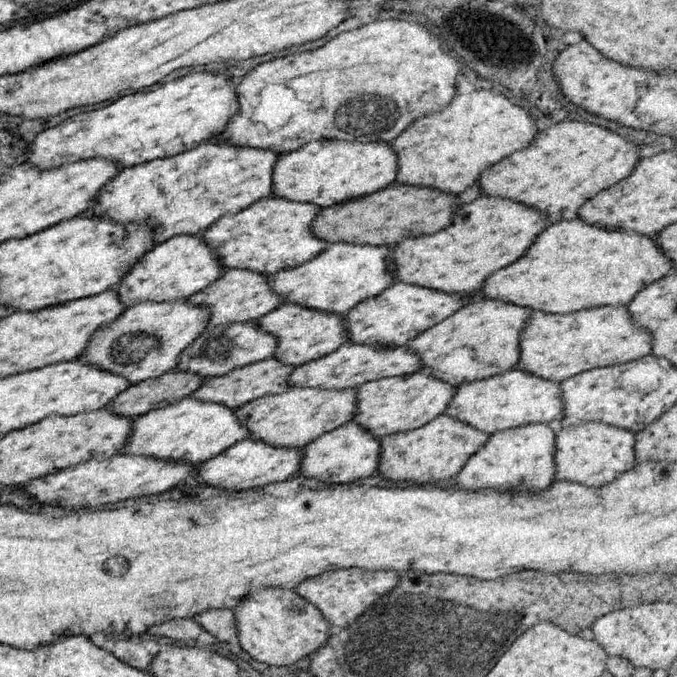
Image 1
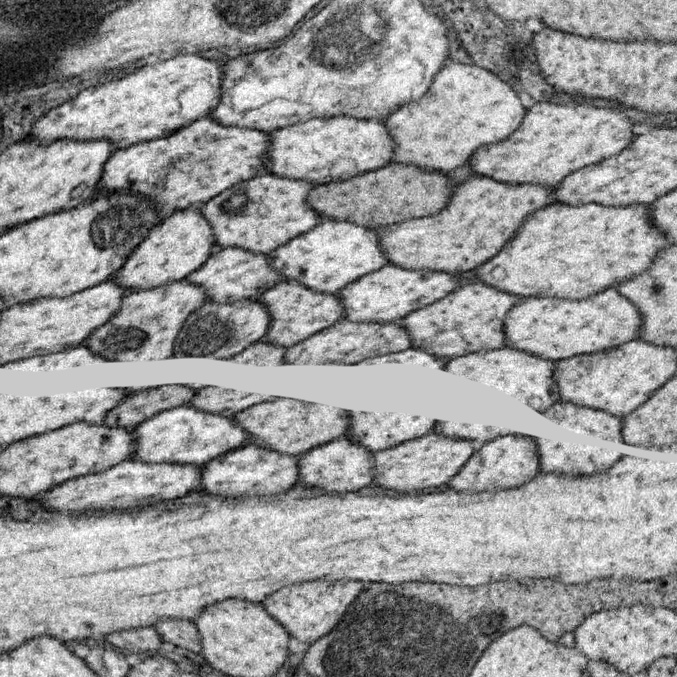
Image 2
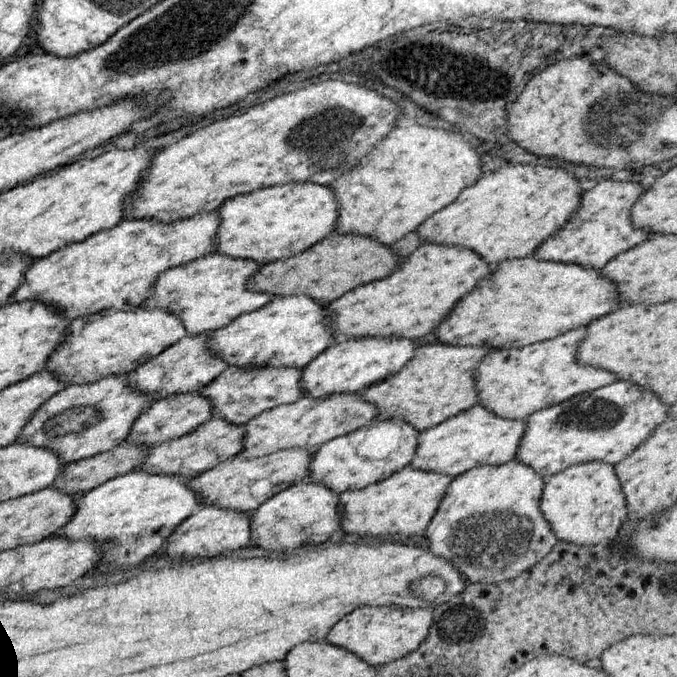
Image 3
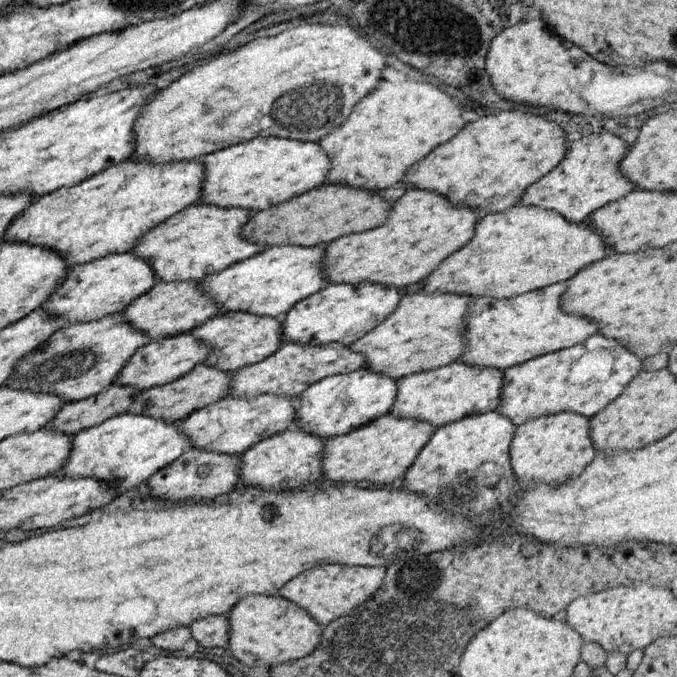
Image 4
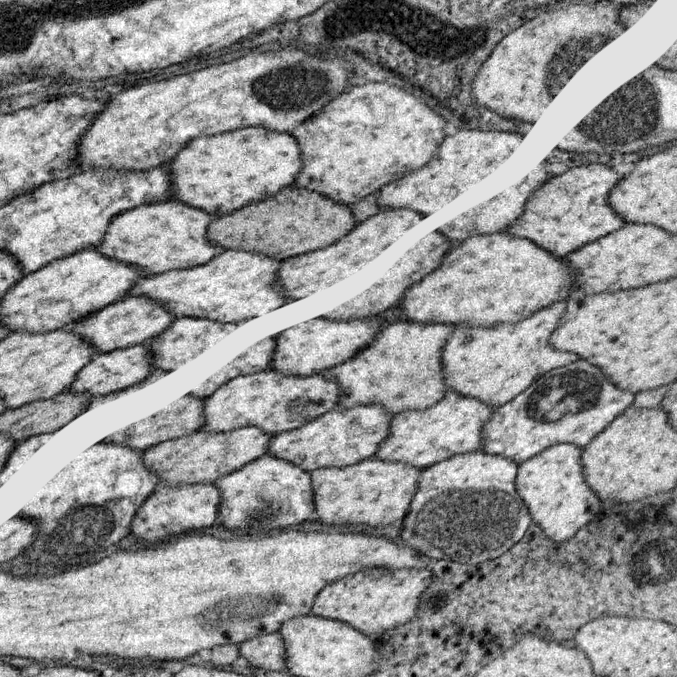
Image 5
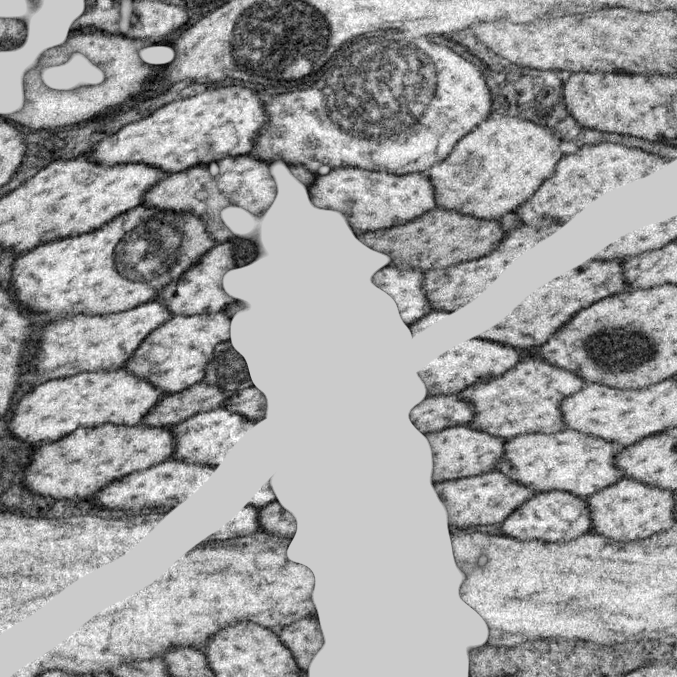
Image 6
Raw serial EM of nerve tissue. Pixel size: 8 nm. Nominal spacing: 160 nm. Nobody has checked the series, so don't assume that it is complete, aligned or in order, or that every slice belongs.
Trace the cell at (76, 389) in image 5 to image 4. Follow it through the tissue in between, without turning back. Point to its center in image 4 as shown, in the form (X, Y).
(158, 363)

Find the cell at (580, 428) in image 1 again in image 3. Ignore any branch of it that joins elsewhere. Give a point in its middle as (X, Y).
(584, 505)

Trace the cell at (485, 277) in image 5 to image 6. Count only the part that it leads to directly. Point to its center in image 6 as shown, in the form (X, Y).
(635, 339)

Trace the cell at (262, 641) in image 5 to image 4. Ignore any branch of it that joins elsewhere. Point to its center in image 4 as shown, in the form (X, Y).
(210, 632)

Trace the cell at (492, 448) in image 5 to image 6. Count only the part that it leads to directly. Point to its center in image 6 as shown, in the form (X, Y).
(669, 460)

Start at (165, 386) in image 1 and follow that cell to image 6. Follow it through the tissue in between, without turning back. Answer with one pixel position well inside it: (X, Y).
(197, 399)

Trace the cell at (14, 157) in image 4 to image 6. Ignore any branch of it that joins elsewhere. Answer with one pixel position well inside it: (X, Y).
(221, 122)

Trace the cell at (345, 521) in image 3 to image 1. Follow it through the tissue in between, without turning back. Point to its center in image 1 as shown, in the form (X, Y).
(432, 454)

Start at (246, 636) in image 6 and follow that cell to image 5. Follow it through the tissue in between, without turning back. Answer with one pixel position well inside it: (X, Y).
(325, 651)

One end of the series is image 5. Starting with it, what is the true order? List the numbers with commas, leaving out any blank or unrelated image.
5, 3, 4, 1, 2, 6

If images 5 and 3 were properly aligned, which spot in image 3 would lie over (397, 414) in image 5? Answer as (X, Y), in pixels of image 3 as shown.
(405, 433)

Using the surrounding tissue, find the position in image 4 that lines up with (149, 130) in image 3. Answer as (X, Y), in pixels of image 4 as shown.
(113, 84)

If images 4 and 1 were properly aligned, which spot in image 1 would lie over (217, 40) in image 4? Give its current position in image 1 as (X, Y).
(276, 39)

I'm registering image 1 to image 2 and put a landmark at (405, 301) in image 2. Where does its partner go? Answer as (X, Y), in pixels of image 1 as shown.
(429, 317)

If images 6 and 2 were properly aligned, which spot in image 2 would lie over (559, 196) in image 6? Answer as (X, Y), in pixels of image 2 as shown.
(536, 146)

